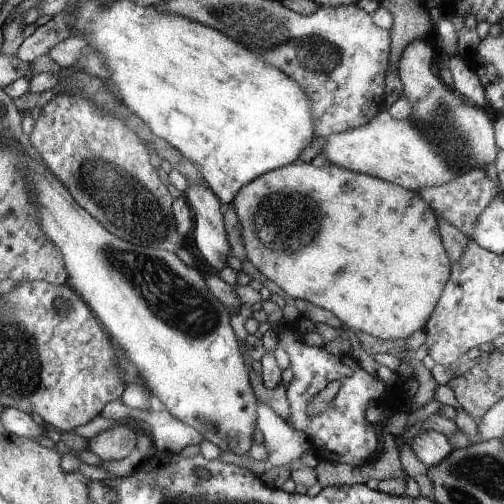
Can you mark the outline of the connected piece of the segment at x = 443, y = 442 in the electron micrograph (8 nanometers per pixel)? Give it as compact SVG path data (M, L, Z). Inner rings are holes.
M434 430L418 432L416 436L406 439L410 443L410 448L414 450L414 454L428 468L444 462L450 456L450 452L454 450L447 437Z

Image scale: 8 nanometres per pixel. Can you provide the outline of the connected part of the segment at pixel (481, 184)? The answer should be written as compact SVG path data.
M467 169L460 171L458 176L446 184L440 186L424 186L416 190L422 199L432 208L437 218L444 218L450 224L454 224L457 230L462 230L466 237L472 234L474 224L478 216L484 212L484 208L494 200L494 196L501 194L503 187L496 186L485 172L485 169Z

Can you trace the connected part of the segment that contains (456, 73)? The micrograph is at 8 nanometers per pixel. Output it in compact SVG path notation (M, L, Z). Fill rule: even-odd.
M455 55L446 59L447 68L452 74L452 84L454 90L467 100L470 100L475 106L485 108L490 107L484 88L478 79L477 72L464 61L460 55Z

